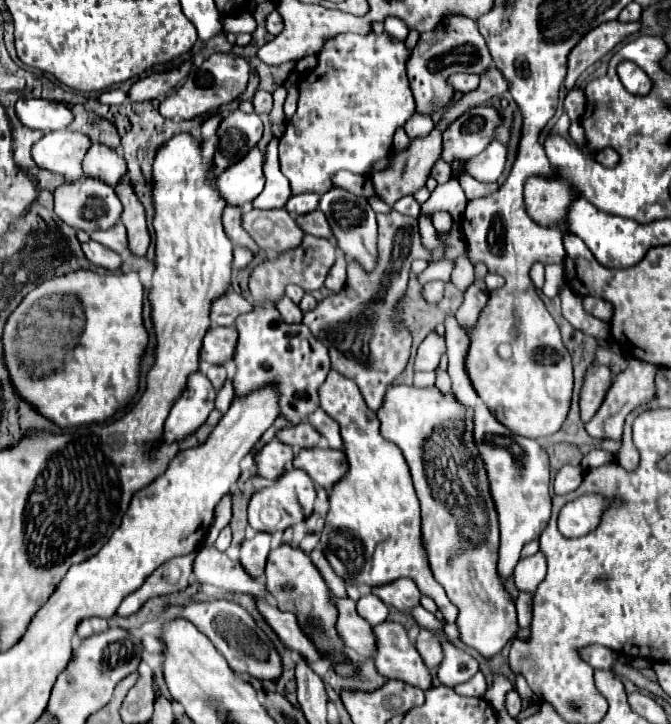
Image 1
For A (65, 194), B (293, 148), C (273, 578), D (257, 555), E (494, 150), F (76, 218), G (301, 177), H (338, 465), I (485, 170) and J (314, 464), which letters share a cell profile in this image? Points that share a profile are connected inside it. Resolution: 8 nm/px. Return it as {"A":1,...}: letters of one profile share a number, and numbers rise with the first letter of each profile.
{"A":1,"B":2,"C":3,"D":4,"E":5,"F":1,"G":2,"H":6,"I":5,"J":6}

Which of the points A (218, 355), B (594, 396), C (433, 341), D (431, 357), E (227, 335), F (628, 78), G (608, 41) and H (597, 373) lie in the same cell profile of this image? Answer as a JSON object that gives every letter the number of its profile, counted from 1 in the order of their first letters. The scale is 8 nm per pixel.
{"A":1,"B":2,"C":3,"D":3,"E":1,"F":4,"G":5,"H":2}

